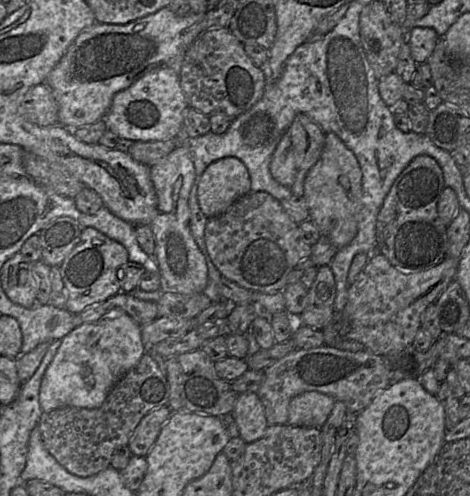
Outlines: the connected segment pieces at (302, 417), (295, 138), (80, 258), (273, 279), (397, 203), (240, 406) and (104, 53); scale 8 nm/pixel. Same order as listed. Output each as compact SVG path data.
M317 391L295 396L288 407L288 425L321 429L327 421L335 399Z
M299 113L293 119L288 134L297 169L308 171L321 156L326 133L308 115Z
M83 228L78 244L59 266L67 290L65 309L72 314L79 314L89 306L102 303L118 294L121 291L119 275L127 262L128 252L122 244L95 228Z
M264 191L252 192L237 199L224 213L207 219L204 230L207 253L223 277L252 292L274 294L287 286L287 276L303 259L311 255L299 224L285 212L280 202Z
M428 155L416 156L396 178L376 220L377 252L404 273L428 270L447 257L447 225L440 219L437 203L445 188L437 161Z
M240 393L231 412L246 444L260 439L268 427L264 406L256 393Z
M164 7L127 24L94 23L83 30L51 70L45 82L52 89L57 101L59 124L72 129L102 120L116 93L128 88L150 71L166 66L177 55L182 45L183 34L189 27L199 23L204 18L204 14L190 12L184 16L177 16L169 7Z

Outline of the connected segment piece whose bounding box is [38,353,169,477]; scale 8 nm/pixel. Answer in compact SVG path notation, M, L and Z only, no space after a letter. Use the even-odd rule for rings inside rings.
M145 353L139 362L117 382L99 408L62 407L50 412L43 412L38 426L45 448L57 462L73 475L89 477L108 468L116 449L129 443L141 419L149 412L166 406L168 401L167 379L159 365L149 354Z

